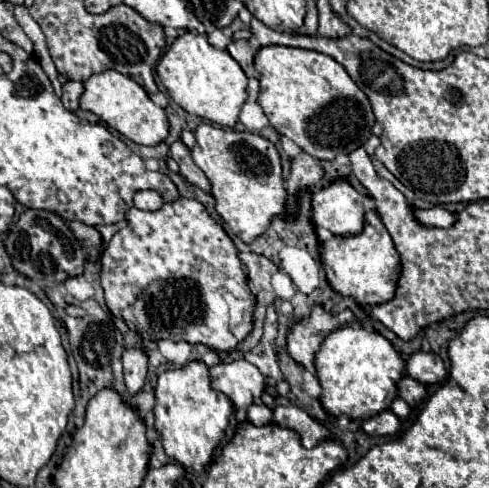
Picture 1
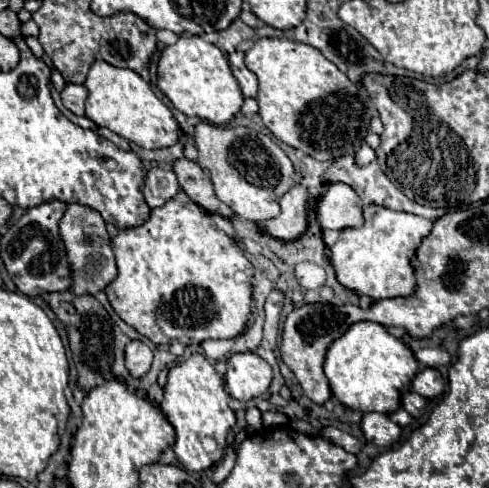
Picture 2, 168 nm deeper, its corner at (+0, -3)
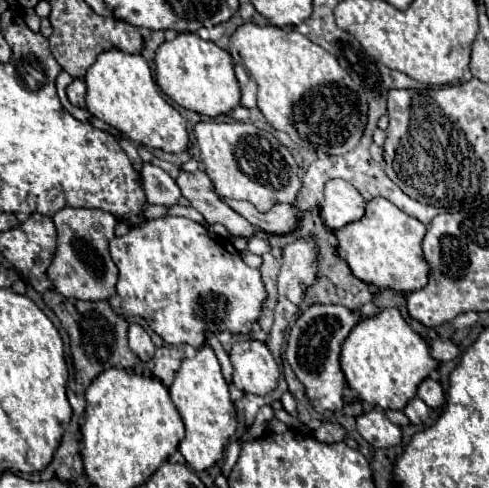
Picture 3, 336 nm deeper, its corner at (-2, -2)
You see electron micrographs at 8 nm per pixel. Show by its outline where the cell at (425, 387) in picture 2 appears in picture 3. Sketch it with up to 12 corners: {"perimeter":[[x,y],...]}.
{"perimeter":[[435,379],[421,381],[417,397],[429,407],[441,407],[445,393]]}

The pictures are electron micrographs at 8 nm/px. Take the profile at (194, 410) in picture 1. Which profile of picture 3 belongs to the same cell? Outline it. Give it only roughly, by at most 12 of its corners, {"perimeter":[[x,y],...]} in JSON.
{"perimeter":[[211,347],[183,359],[169,393],[195,471],[223,459],[235,405]]}

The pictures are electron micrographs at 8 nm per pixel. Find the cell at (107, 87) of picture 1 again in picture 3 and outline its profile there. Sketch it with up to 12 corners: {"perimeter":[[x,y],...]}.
{"perimeter":[[103,51],[87,111],[145,147],[181,153],[187,121],[141,55]]}

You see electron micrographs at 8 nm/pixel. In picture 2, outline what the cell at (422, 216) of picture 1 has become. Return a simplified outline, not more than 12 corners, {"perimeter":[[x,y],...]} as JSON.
{"perimeter":[[377,204],[331,248],[337,280],[373,300],[411,296],[433,222]]}

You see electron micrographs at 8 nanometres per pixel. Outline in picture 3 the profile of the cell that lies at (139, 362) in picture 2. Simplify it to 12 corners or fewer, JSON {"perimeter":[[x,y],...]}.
{"perimeter":[[141,325],[129,327],[129,349],[141,361],[155,355],[155,345]]}

